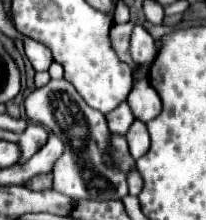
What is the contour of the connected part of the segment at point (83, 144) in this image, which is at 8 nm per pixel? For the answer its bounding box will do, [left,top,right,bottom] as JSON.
[25,78,129,200]

